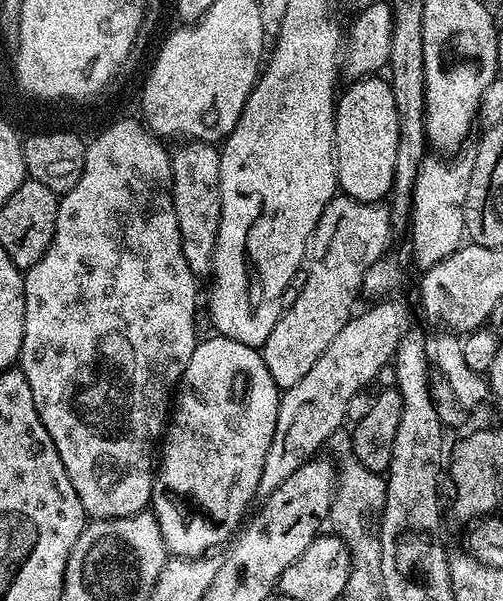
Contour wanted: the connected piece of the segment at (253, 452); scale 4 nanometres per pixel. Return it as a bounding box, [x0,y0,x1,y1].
[149,334,280,557]

